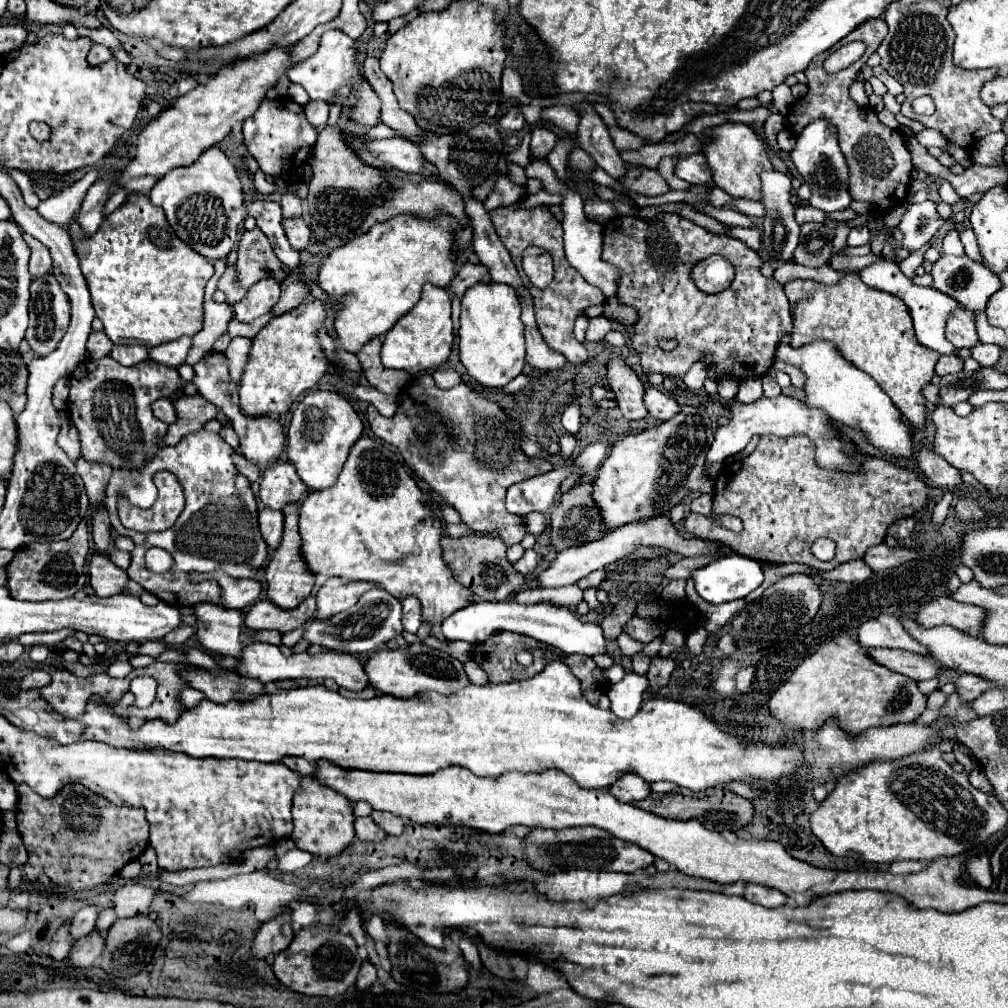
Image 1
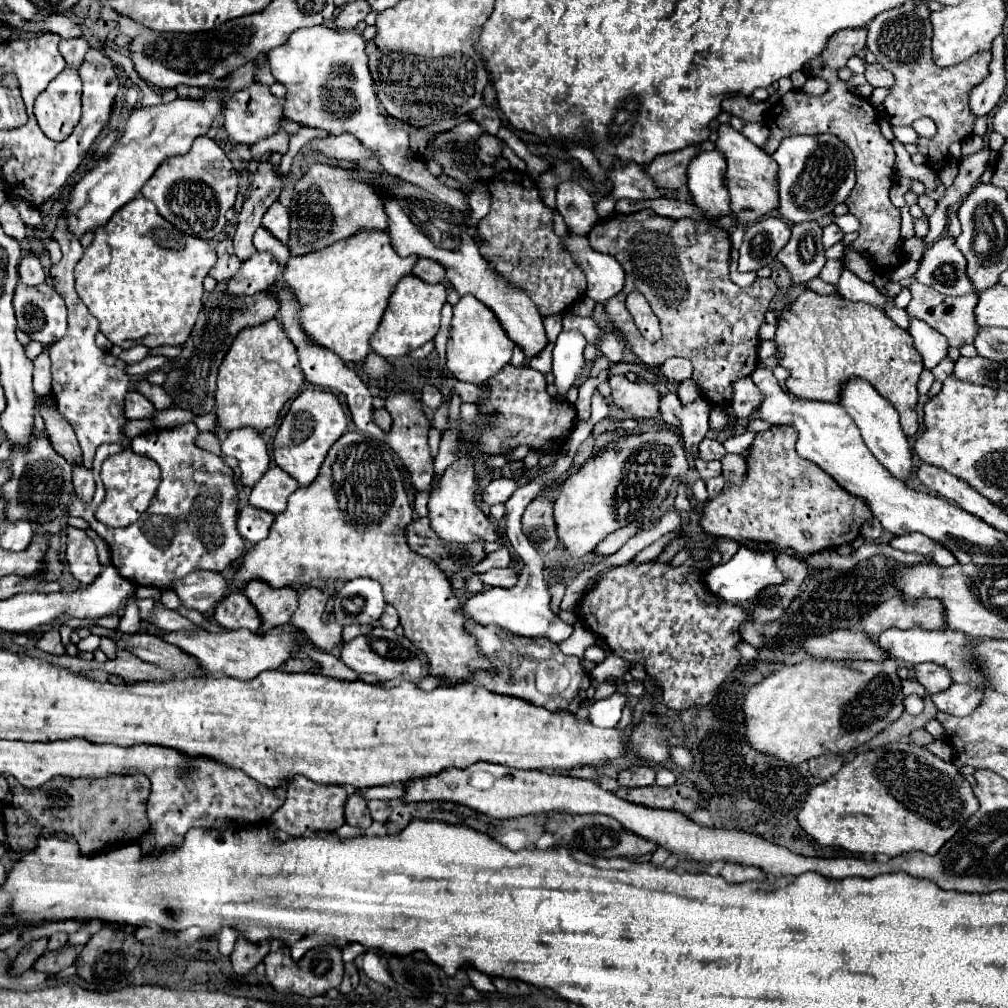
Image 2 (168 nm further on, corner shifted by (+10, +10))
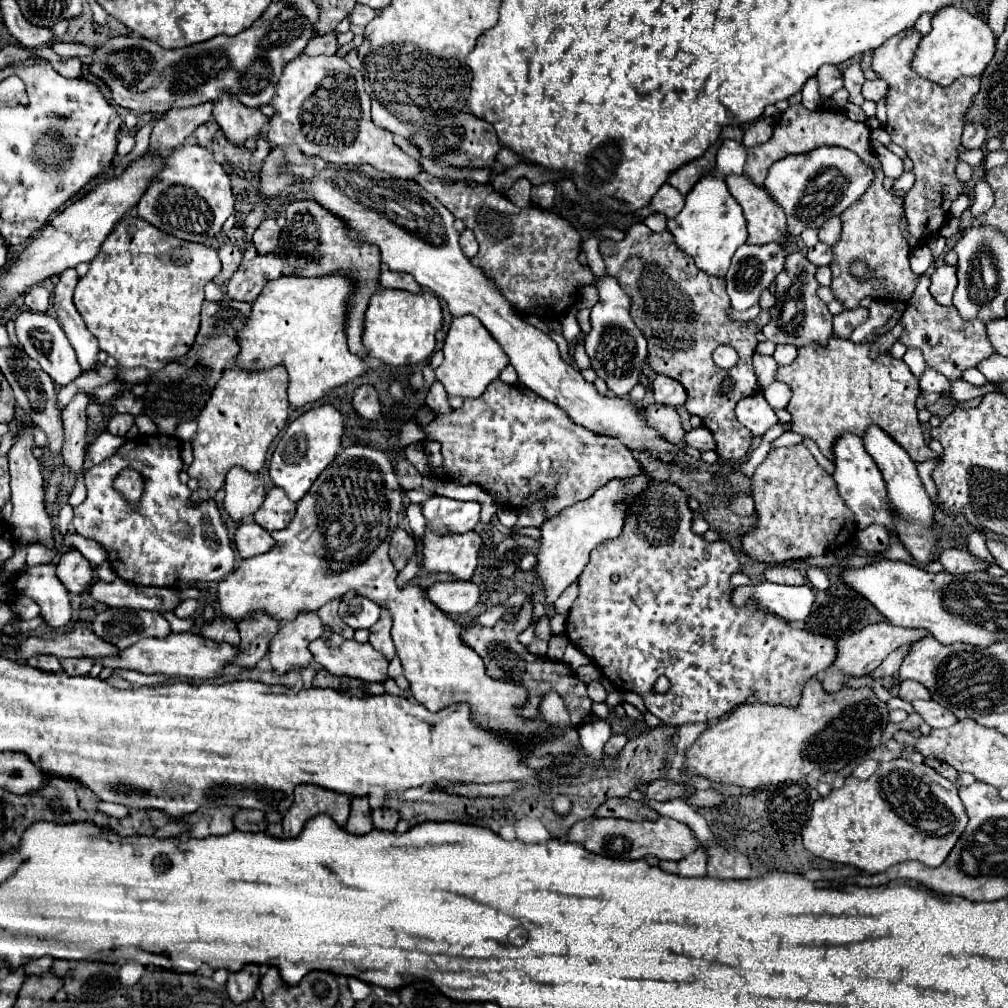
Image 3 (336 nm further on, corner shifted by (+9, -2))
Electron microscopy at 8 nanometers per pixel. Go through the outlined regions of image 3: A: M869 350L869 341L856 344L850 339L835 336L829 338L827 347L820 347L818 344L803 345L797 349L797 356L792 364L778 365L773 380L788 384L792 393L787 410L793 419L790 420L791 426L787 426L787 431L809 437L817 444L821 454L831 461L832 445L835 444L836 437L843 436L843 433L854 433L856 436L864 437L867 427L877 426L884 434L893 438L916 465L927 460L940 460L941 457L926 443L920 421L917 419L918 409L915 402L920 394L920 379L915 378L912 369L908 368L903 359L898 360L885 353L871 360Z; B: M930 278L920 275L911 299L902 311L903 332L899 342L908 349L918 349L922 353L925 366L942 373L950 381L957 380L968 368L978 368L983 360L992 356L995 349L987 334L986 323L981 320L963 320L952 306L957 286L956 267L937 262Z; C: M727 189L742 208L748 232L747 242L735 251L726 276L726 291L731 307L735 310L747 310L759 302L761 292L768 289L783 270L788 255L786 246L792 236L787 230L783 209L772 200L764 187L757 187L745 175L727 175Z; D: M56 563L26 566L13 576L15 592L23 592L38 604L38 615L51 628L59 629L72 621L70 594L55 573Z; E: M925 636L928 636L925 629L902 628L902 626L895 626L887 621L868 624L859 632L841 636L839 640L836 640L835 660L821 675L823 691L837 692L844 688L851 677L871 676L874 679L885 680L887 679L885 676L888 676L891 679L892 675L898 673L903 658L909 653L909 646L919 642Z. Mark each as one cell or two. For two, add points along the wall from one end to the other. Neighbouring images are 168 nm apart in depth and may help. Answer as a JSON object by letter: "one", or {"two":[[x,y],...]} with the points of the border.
{"A":"one","B":{"two":[[930,278],[929,293],[932,297],[938,303],[951,305]]},"C":{"two":[[745,243],[761,244],[775,242],[785,247]]},"D":"one","E":{"two":[[908,646],[906,644],[902,645],[893,650],[870,675]]}}

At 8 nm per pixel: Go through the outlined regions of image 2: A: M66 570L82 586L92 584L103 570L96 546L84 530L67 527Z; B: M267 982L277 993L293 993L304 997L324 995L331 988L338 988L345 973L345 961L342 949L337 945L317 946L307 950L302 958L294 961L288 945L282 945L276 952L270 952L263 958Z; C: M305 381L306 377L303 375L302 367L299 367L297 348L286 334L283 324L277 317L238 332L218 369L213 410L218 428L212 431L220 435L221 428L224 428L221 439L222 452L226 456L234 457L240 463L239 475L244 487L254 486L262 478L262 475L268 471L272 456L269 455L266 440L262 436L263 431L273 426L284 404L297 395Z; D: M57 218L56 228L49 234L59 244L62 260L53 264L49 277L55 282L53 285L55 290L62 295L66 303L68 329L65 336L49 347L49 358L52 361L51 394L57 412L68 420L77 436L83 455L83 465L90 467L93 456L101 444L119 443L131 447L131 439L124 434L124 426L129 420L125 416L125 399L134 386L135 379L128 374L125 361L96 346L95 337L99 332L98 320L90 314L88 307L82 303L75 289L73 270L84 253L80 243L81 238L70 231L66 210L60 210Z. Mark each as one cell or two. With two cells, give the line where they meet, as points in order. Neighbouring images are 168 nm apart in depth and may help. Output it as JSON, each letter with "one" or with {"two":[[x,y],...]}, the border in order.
{"A":"one","B":"one","C":{"two":[[262,432],[250,426],[242,426],[224,433]]},"D":"one"}

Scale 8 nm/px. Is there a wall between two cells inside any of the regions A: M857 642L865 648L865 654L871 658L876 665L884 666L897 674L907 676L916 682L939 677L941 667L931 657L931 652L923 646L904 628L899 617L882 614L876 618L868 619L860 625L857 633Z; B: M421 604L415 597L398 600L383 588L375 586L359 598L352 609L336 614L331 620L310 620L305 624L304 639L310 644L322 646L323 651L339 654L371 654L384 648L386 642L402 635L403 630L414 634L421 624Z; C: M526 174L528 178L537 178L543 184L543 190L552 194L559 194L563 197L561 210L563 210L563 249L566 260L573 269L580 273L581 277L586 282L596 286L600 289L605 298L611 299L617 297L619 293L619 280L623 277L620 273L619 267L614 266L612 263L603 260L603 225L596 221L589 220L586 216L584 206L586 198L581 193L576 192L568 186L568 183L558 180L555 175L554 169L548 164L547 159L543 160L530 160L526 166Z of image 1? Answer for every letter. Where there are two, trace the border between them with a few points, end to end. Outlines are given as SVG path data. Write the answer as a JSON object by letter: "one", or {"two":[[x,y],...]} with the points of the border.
{"A":{"two":[[865,648],[872,646],[899,648],[930,656]]},"B":{"two":[[401,601],[400,621],[403,629]]},"C":"one"}

